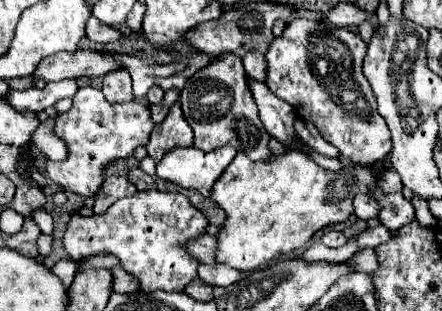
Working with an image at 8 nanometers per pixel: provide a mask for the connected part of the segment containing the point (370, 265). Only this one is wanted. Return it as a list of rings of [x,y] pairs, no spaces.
[[[367,247],[367,249],[363,249],[361,255],[355,255],[355,257],[351,259],[351,263],[357,263],[357,267],[361,267],[361,271],[373,273],[373,271],[377,271],[377,267],[379,267],[379,257],[377,257],[375,249]]]

